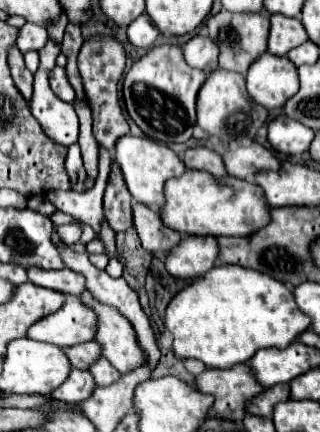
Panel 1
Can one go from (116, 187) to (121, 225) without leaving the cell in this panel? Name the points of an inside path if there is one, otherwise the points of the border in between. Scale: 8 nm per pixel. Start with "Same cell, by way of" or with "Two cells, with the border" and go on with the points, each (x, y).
Same cell, by way of (126, 205), (123, 224)

